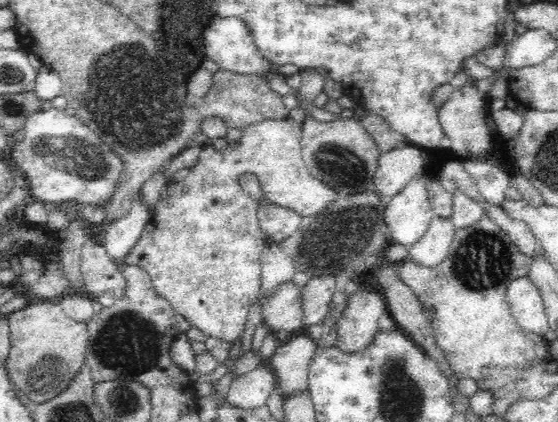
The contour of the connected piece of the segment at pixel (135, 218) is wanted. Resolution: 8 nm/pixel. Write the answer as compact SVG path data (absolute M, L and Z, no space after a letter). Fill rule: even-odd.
M137 196L133 206L129 208L129 214L109 224L103 246L109 260L113 260L117 268L127 266L127 254L143 236L143 230L149 224L149 220L151 220L149 208L143 202L139 202L139 196Z

